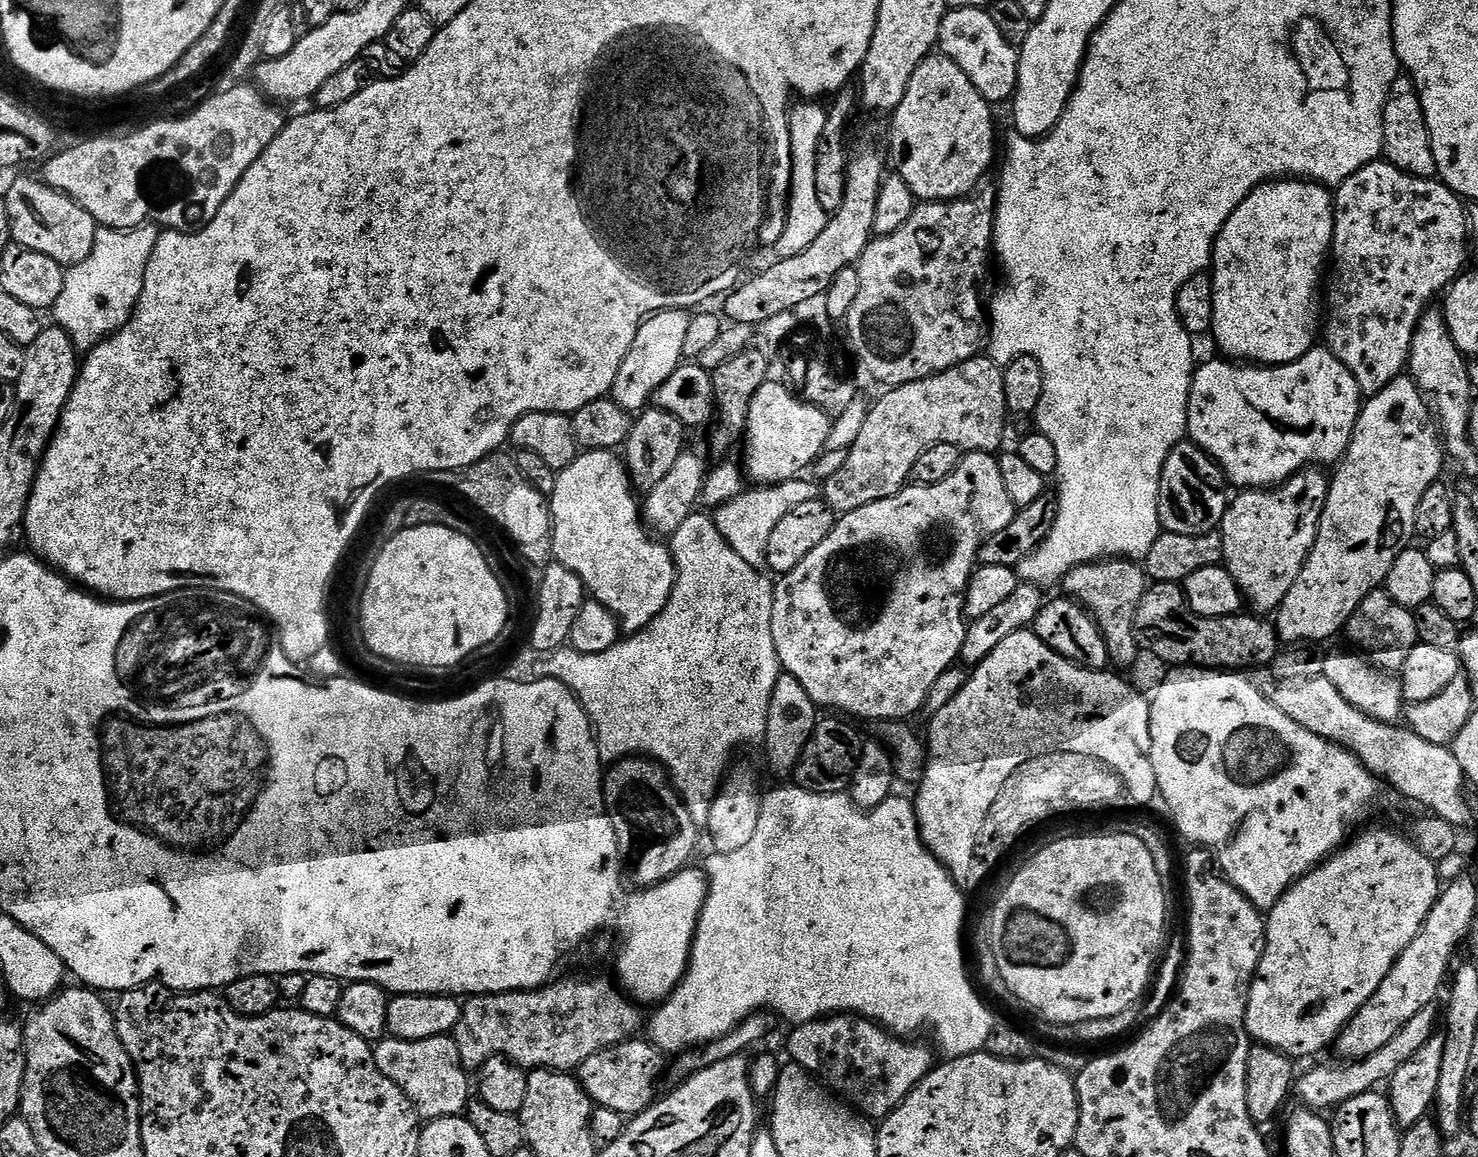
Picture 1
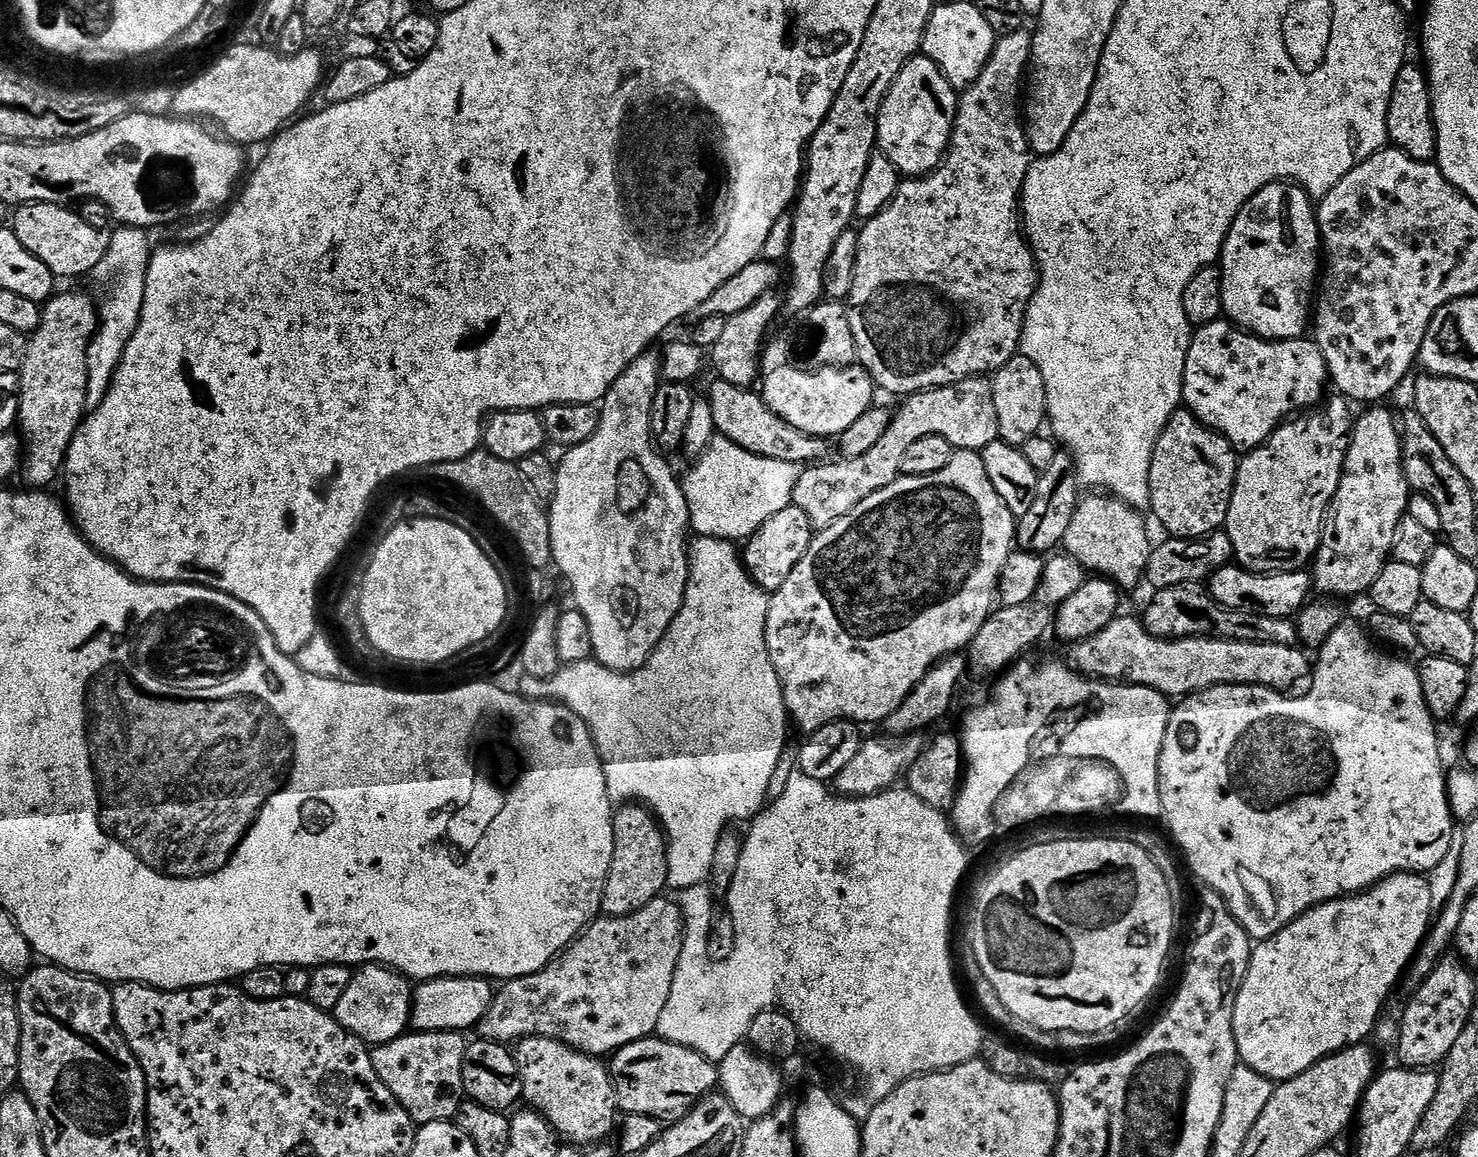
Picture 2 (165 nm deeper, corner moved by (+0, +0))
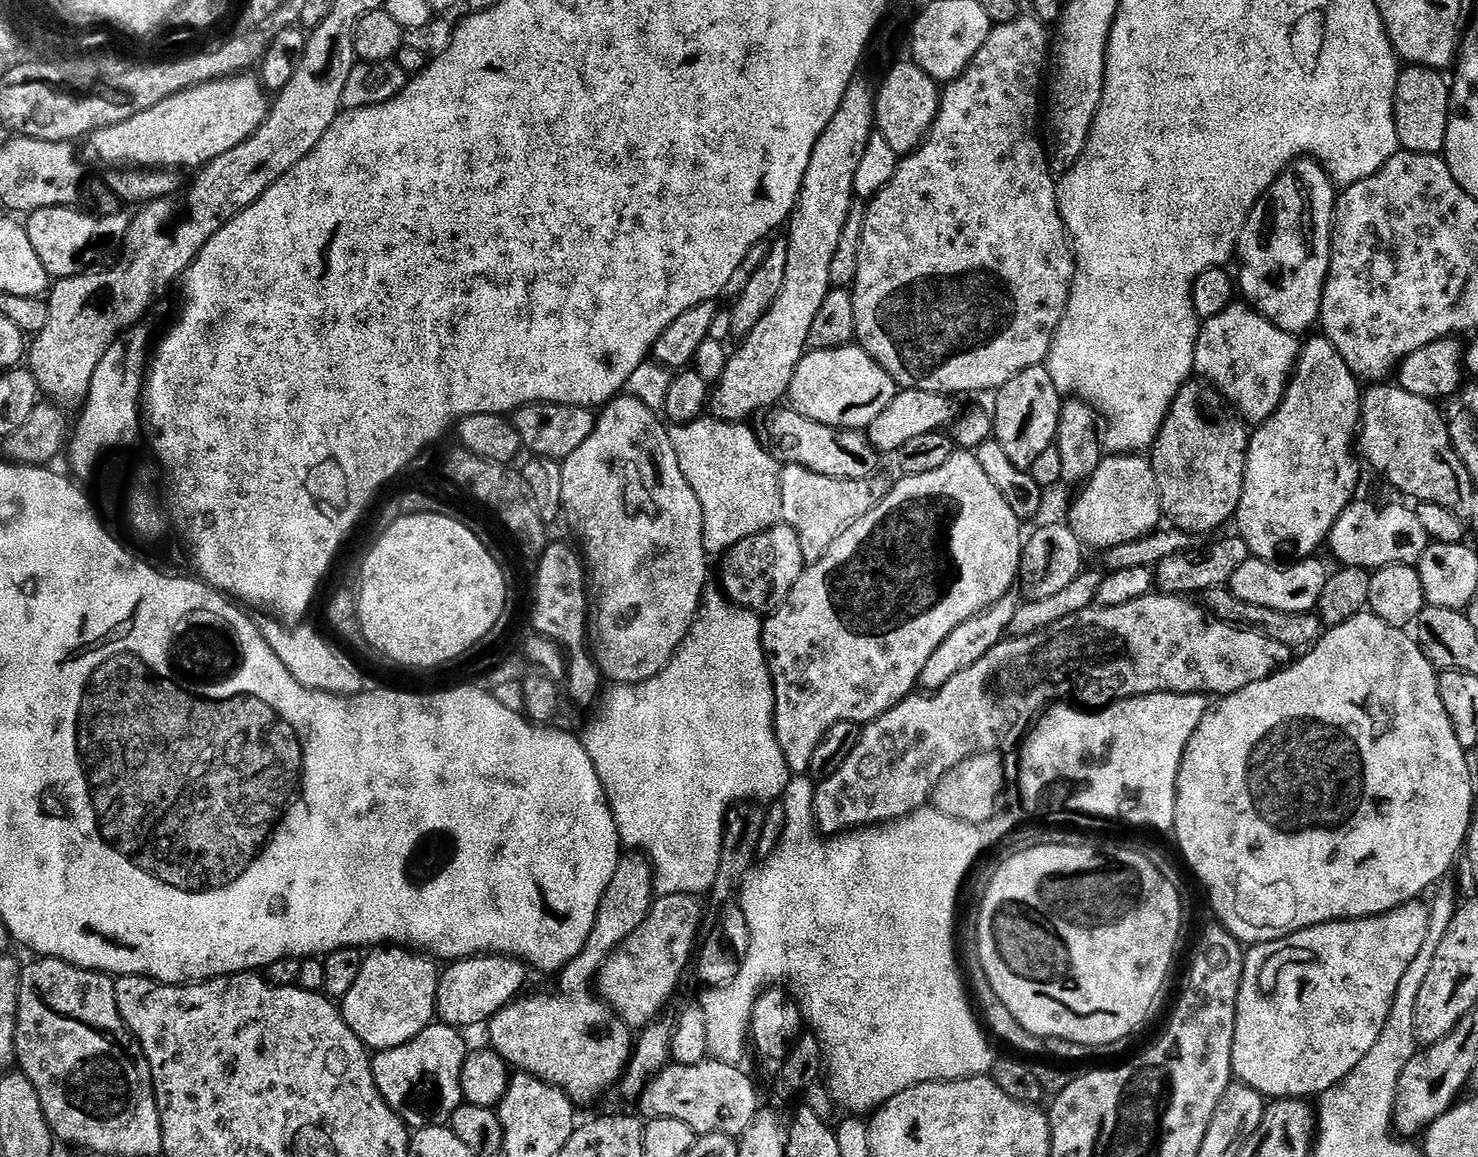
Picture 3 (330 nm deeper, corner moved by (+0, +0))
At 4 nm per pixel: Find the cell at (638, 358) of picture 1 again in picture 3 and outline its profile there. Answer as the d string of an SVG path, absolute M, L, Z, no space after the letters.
M627 394L608 400L602 411L590 438L561 463L562 512L584 543L582 556L590 577L592 603L588 621L590 652L601 675L619 686L648 681L660 673L685 640L709 587L710 554L704 548L698 494L690 490L690 482L682 474L665 421Z

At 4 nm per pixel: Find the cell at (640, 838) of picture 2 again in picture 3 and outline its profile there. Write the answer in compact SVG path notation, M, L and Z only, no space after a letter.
M640 854L625 855L620 861L618 870L614 870L614 878L610 878L610 886L602 898L586 946L559 973L560 981L557 982L556 989L553 992L540 992L537 996L525 995L523 998L517 998L502 1010L498 1010L498 1014L494 1014L488 1021L486 1031L488 1031L489 1041L487 1040L487 1043L492 1051L523 1075L533 1076L562 1089L573 1102L580 1106L590 1103L615 1080L617 1083L624 1074L628 1061L632 1058L634 1032L593 991L594 981L599 977L600 969L607 964L608 957L619 948L620 943L630 938L630 934L634 934L638 926L642 926L644 919L651 913L653 899L654 878L645 857Z

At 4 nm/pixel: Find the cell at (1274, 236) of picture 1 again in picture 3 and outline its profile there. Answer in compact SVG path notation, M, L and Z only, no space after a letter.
M1297 158L1292 161L1290 170L1280 173L1269 188L1261 196L1260 201L1252 207L1252 212L1248 216L1248 221L1244 223L1244 228L1240 231L1240 243L1238 245L1238 260L1240 256L1240 280L1238 276L1238 292L1245 301L1256 311L1263 314L1274 326L1293 334L1307 333L1311 324L1315 325L1320 319L1320 307L1322 306L1322 294L1324 293L1324 283L1328 277L1328 267L1330 266L1330 254L1332 253L1332 213L1336 210L1336 198L1338 192L1334 187L1328 172L1315 158Z

